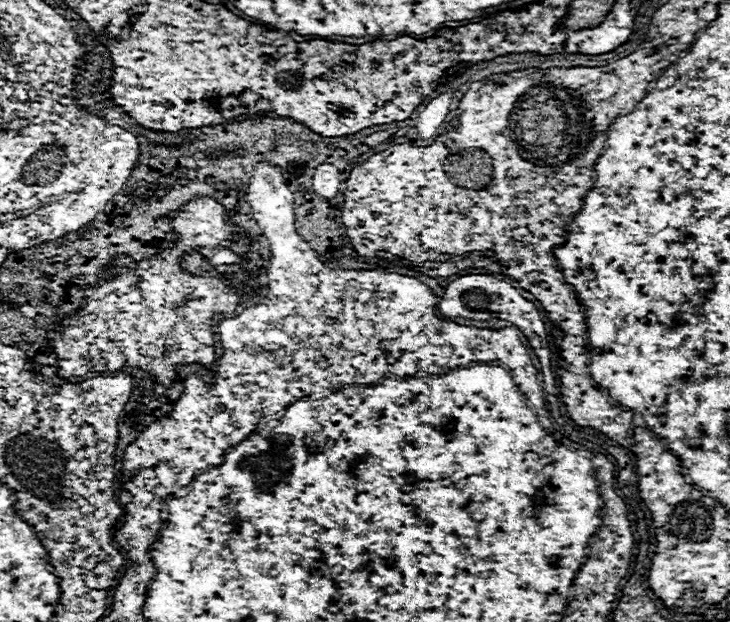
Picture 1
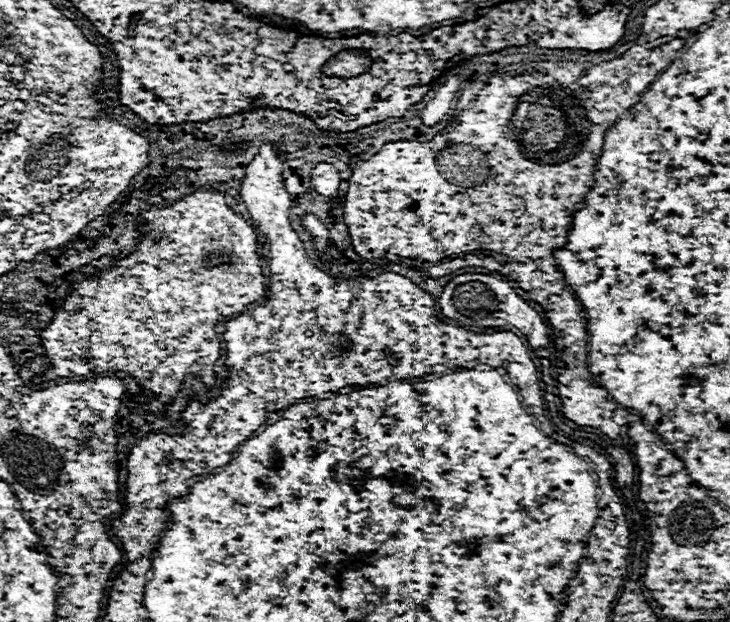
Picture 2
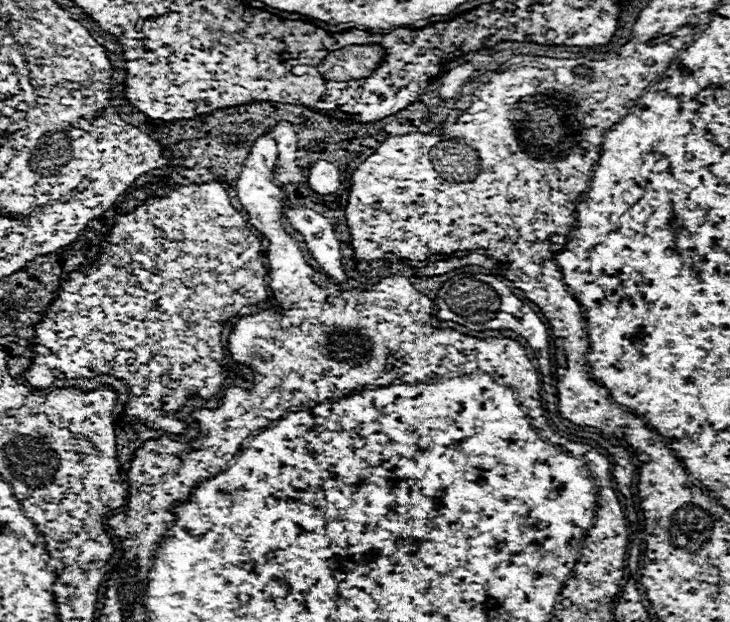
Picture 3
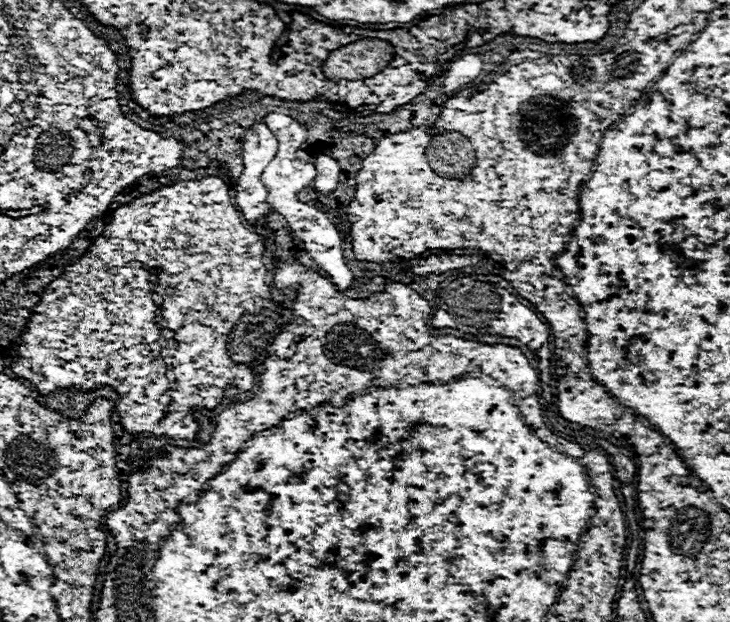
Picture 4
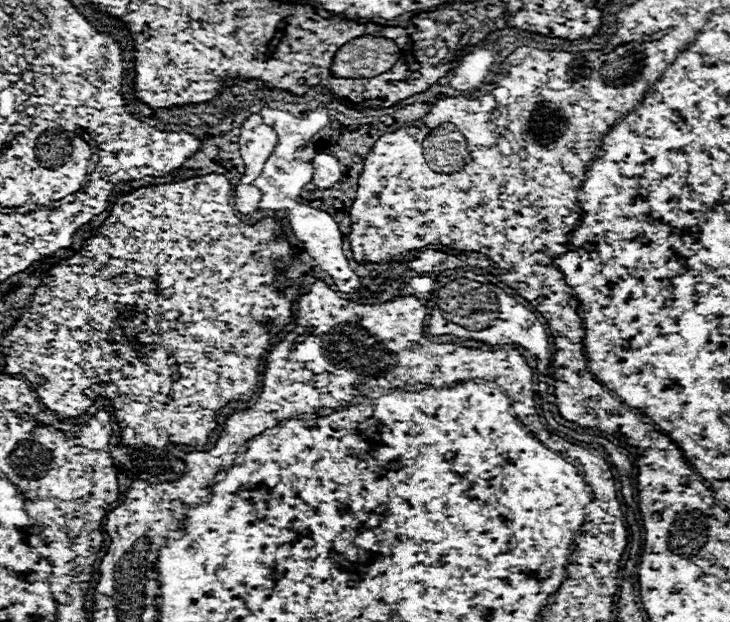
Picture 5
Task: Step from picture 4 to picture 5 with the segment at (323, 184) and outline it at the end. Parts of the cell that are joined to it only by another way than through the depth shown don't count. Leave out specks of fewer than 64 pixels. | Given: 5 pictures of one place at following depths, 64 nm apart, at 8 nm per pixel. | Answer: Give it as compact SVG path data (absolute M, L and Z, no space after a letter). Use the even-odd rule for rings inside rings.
M320 152L314 160L314 178L312 182L318 186L318 188L332 188L336 182L342 180L342 168L340 168L340 162L330 156L330 154L324 154Z

